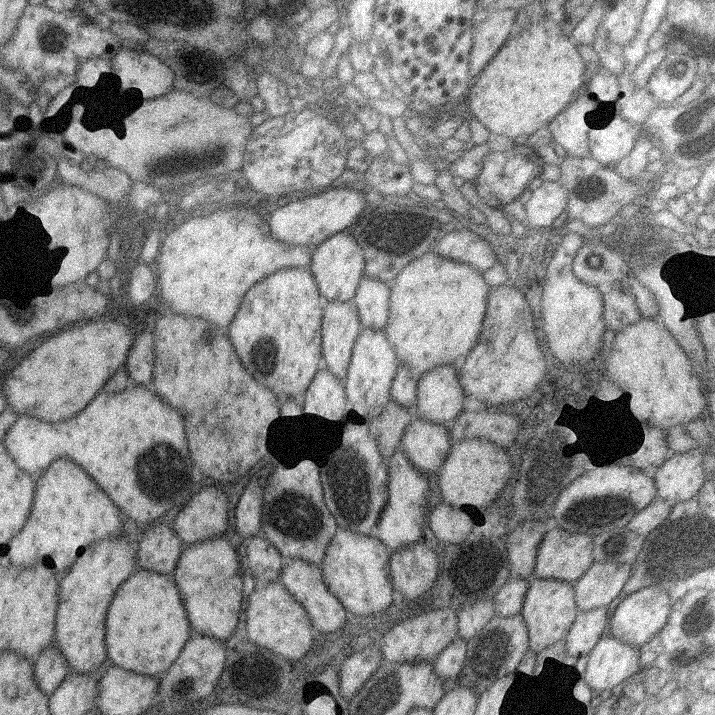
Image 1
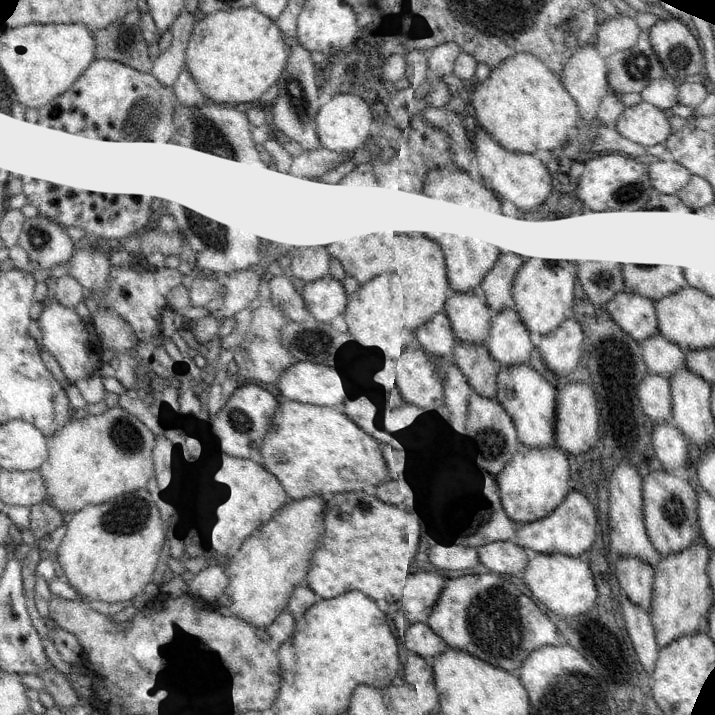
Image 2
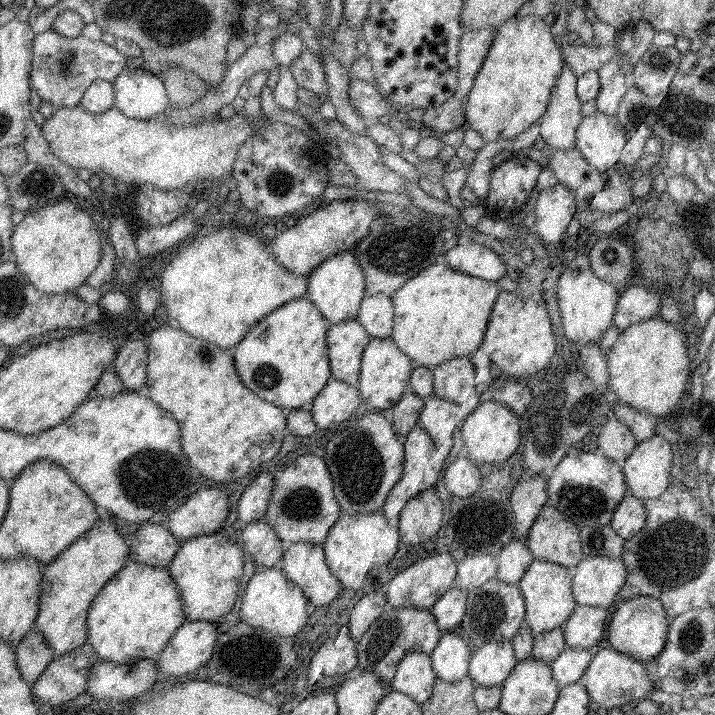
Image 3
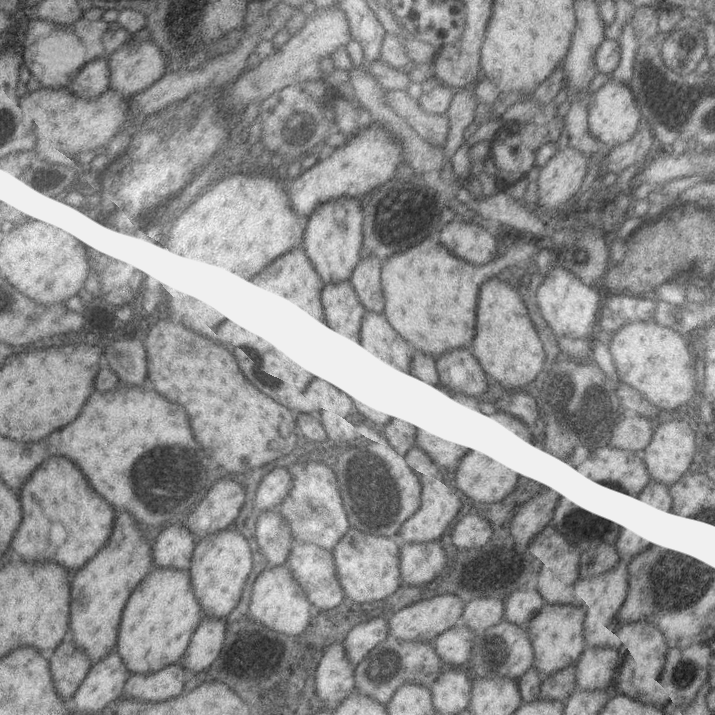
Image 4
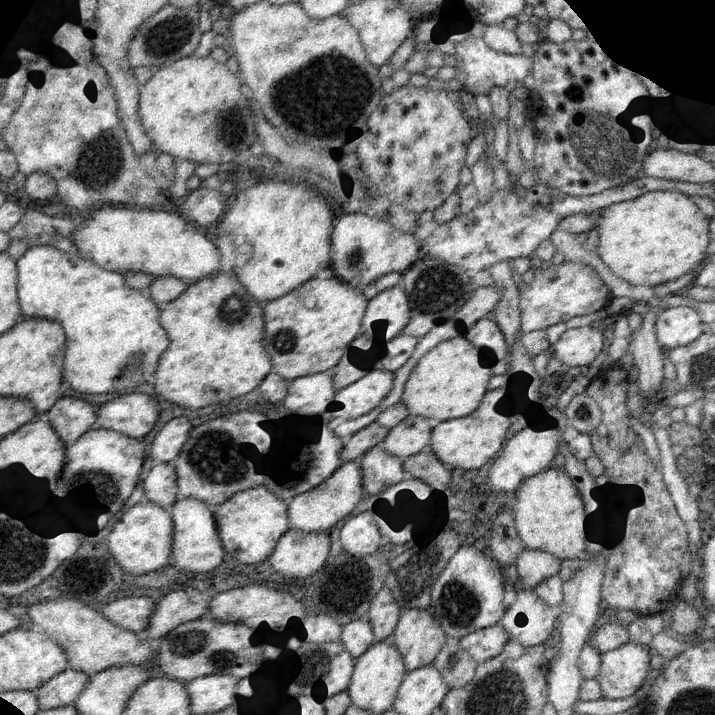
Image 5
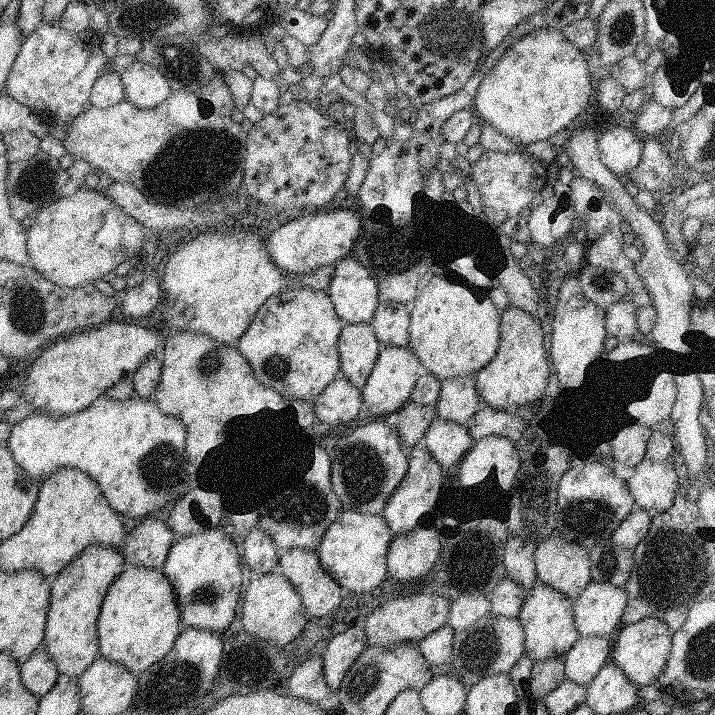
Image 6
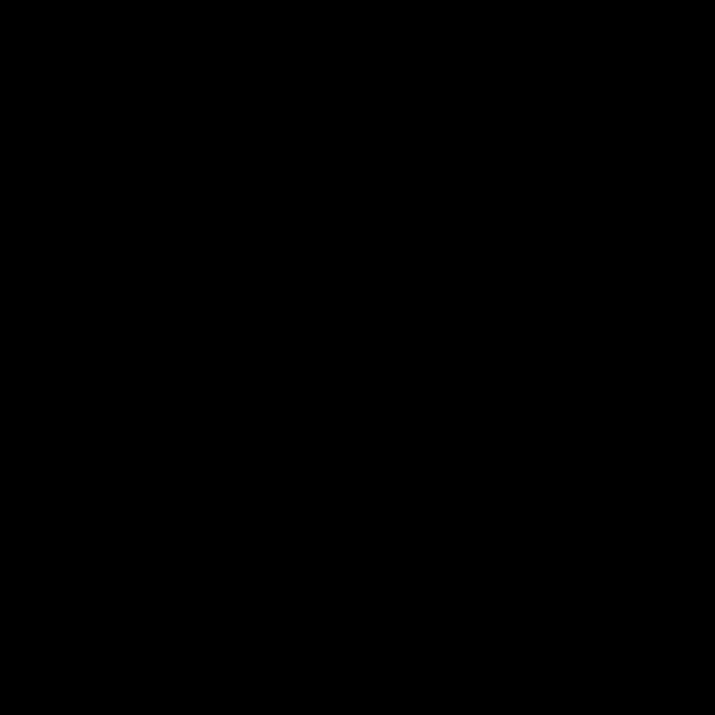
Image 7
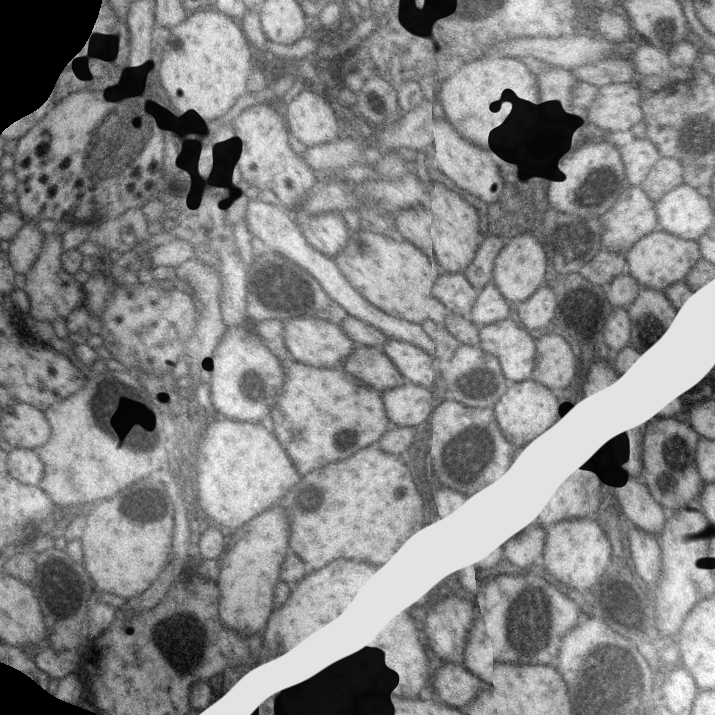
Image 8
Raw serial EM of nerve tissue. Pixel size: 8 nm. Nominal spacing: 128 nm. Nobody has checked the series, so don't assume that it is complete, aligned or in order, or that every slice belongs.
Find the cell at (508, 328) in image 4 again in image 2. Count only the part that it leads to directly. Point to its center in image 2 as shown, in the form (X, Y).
(471, 250)

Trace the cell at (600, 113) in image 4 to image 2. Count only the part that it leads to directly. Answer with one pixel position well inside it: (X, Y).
(325, 25)

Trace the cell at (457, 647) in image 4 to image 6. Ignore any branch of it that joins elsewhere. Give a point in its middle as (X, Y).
(436, 648)

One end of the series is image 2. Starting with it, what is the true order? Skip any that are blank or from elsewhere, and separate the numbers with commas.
2, 8, 5, 6, 1, 3, 4

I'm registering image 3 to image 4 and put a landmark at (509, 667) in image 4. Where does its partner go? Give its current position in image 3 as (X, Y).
(506, 619)

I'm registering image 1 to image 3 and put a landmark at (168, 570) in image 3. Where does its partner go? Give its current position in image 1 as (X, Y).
(180, 573)

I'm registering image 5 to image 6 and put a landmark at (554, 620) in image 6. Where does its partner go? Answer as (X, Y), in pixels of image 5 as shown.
(389, 673)

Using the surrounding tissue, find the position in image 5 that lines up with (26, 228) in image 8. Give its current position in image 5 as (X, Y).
(531, 53)

